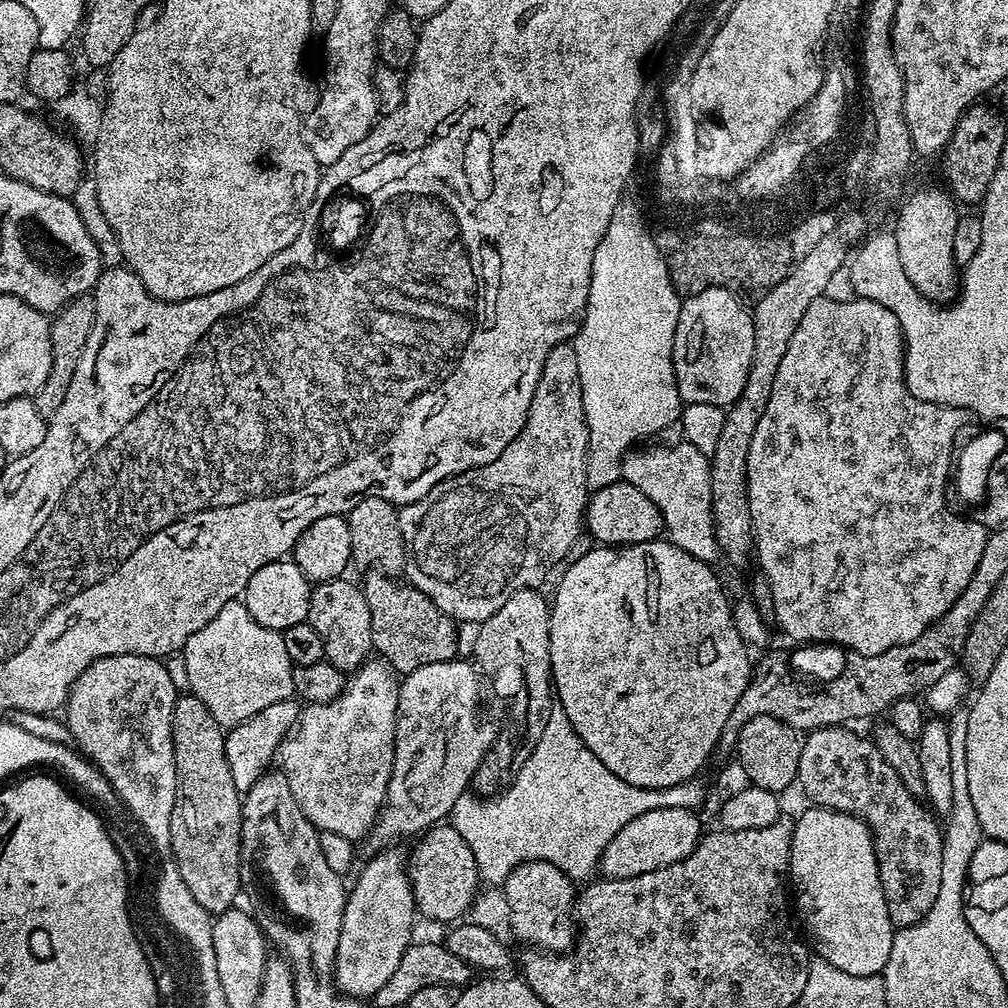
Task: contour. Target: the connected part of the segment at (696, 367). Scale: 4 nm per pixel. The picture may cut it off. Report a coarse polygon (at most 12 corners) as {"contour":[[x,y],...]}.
{"contour":[[726,288],[681,303],[684,404],[727,409],[754,358],[753,313]]}

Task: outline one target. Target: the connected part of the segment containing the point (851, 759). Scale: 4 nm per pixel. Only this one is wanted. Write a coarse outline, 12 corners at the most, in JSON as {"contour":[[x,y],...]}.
{"contour":[[818,728],[797,783],[871,830],[892,926],[925,917],[943,833],[873,741]]}

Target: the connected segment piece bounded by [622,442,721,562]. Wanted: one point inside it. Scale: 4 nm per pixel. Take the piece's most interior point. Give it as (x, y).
(677, 479)

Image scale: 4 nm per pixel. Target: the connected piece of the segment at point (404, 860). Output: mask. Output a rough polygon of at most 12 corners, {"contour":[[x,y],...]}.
{"contour":[[409,853],[350,884],[334,983],[375,997],[414,940]]}

